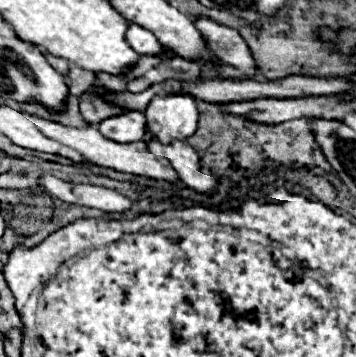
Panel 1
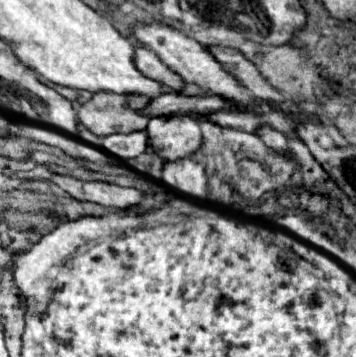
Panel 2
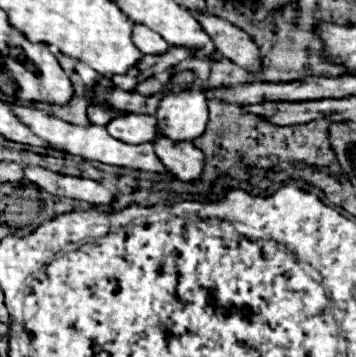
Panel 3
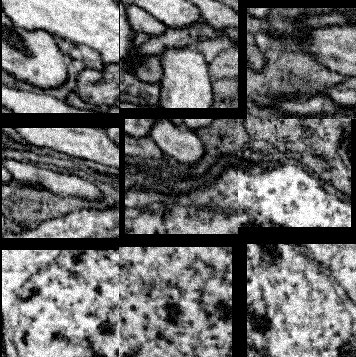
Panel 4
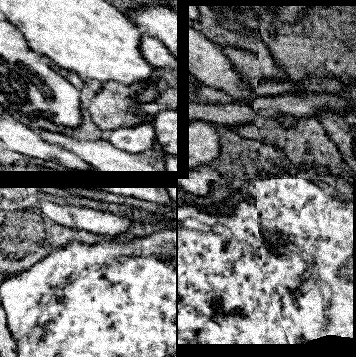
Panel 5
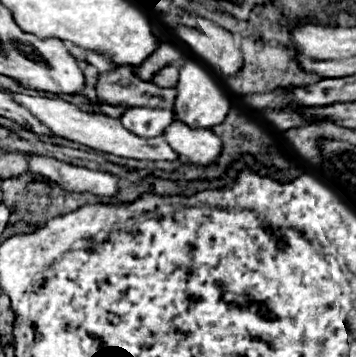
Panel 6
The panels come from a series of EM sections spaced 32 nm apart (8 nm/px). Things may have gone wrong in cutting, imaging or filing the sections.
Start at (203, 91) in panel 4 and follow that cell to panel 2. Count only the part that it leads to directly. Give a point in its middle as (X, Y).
(177, 135)

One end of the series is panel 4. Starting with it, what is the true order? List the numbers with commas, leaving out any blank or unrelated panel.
4, 6, 3, 1, 5, 2

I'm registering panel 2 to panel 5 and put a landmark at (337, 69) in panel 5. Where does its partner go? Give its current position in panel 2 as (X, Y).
(324, 84)

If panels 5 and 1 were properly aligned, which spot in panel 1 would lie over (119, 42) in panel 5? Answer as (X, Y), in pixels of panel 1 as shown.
(109, 34)

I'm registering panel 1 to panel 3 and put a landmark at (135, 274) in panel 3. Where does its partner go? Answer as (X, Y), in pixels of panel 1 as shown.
(144, 277)

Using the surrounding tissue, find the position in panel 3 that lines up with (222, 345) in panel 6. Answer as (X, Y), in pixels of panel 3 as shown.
(210, 347)

